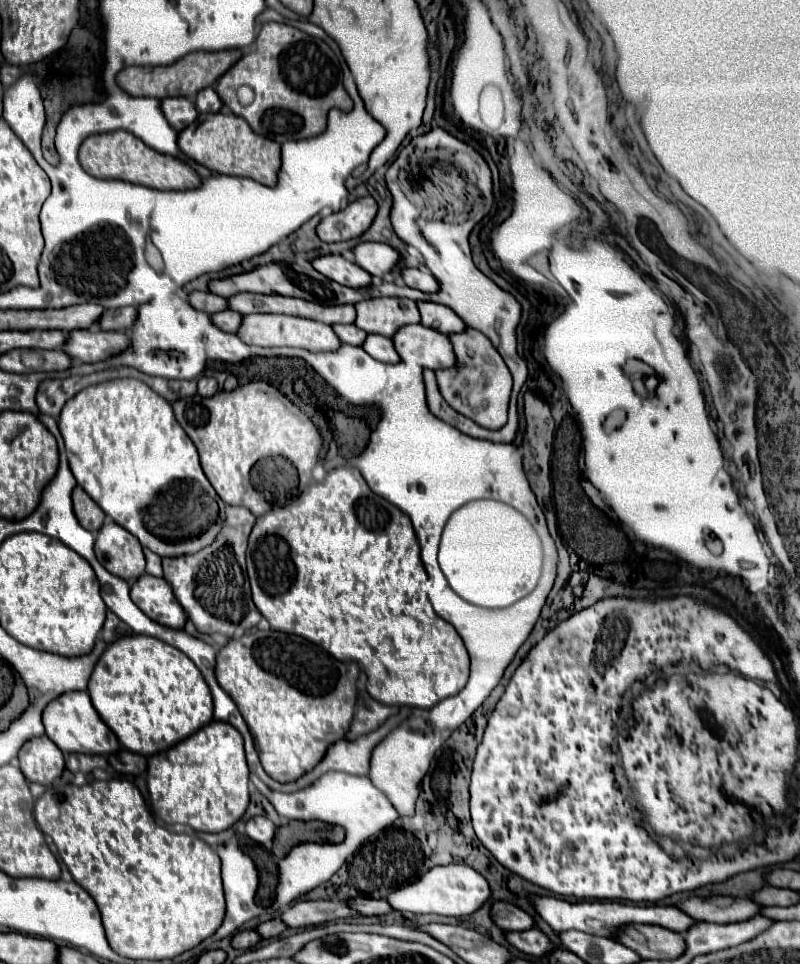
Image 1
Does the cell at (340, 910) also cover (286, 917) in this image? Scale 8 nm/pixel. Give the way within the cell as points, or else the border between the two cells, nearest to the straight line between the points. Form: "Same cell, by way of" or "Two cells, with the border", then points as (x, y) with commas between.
Same cell, by way of (299, 908)

